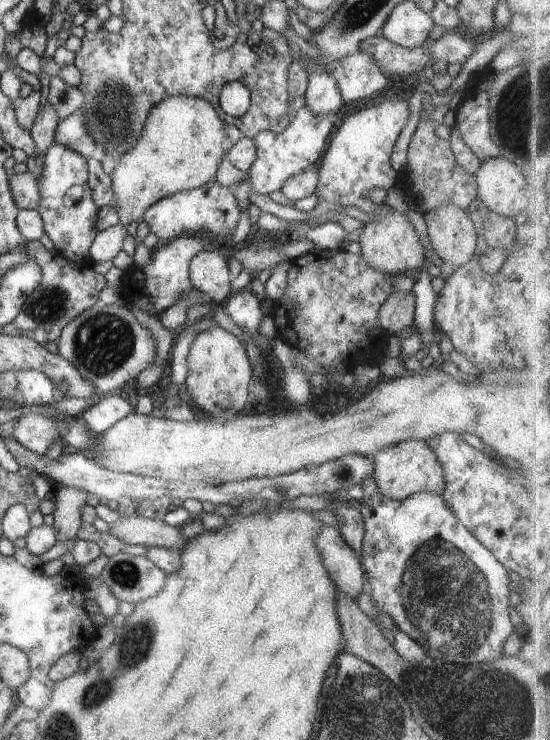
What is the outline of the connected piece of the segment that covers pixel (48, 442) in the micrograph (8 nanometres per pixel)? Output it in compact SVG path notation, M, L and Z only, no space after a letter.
M28 412L22 413L16 420L13 437L32 452L44 455L53 446L52 442L60 439L57 428L61 419Z

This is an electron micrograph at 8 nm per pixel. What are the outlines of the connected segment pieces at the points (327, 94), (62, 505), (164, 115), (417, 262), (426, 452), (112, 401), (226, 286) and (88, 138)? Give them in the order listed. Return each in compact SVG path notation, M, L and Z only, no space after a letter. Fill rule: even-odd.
M315 71L309 78L305 93L305 107L314 116L334 115L345 107L336 84L336 79L328 71Z
M64 487L62 490L55 490L54 502L54 530L57 531L57 544L70 542L77 538L77 532L83 523L81 510L86 505L88 494L78 489Z
M174 95L166 97L152 107L141 136L136 144L126 148L112 174L112 186L118 200L118 207L114 209L118 212L119 223L125 229L128 228L128 224L142 219L146 209L160 199L180 191L194 190L215 178L218 164L229 148L229 137L224 131L224 123L215 106L204 97Z
M387 207L381 213L379 217L372 217L362 229L359 240L362 248L361 255L380 273L388 273L394 278L400 275L415 275L422 268L425 260L425 248L420 243L418 232L408 216L402 212Z
M410 439L401 443L396 443L391 447L381 450L372 457L374 463L373 478L379 488L379 494L387 496L397 501L403 501L413 494L426 491L428 493L436 493L441 495L445 487L443 468L440 461L436 458L434 451L427 445L425 441Z
M121 393L98 397L79 418L95 435L101 435L115 422L132 413L132 406Z
M202 251L191 260L189 279L192 286L210 296L214 306L224 305L234 292L228 263L217 251Z
M81 108L56 125L54 140L56 144L68 147L76 151L86 160L100 155L100 147L93 141L92 134L85 129L88 123L85 122L88 112Z

